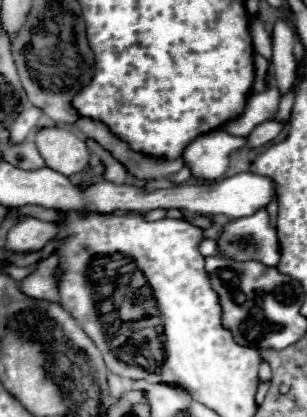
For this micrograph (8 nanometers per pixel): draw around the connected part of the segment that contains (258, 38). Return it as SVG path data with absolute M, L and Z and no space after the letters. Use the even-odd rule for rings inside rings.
M258 18L252 20L250 32L252 32L252 38L254 38L254 50L258 54L262 54L266 60L270 60L270 56L272 56L272 40L270 40L268 30L264 28L264 24Z

